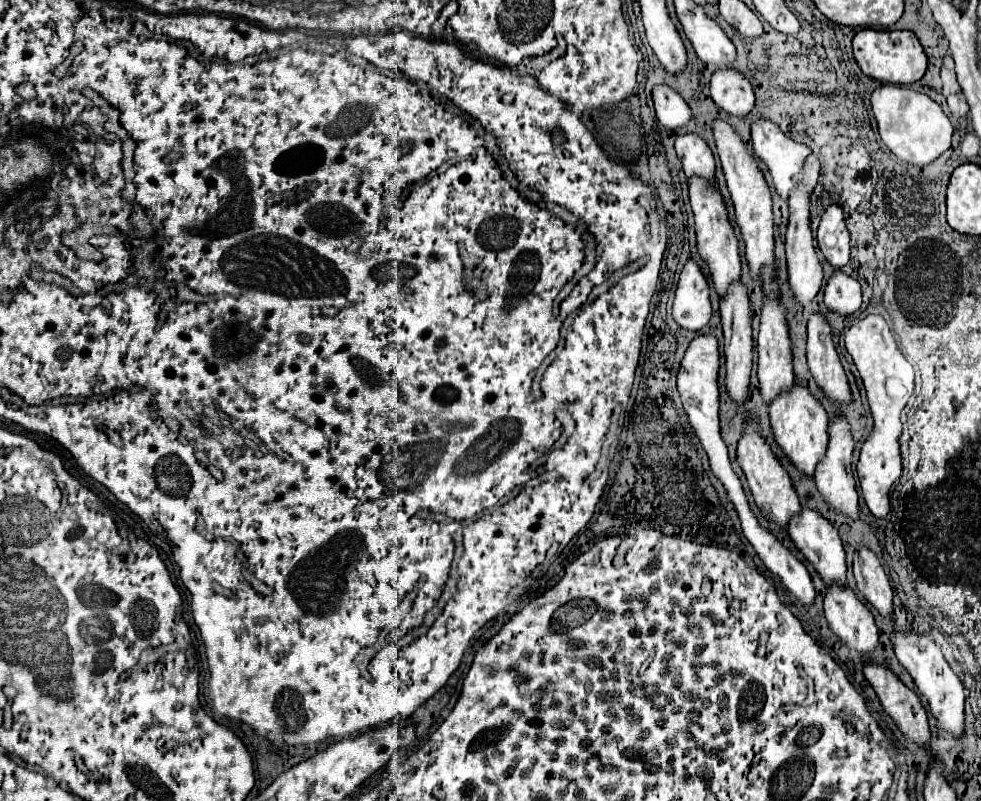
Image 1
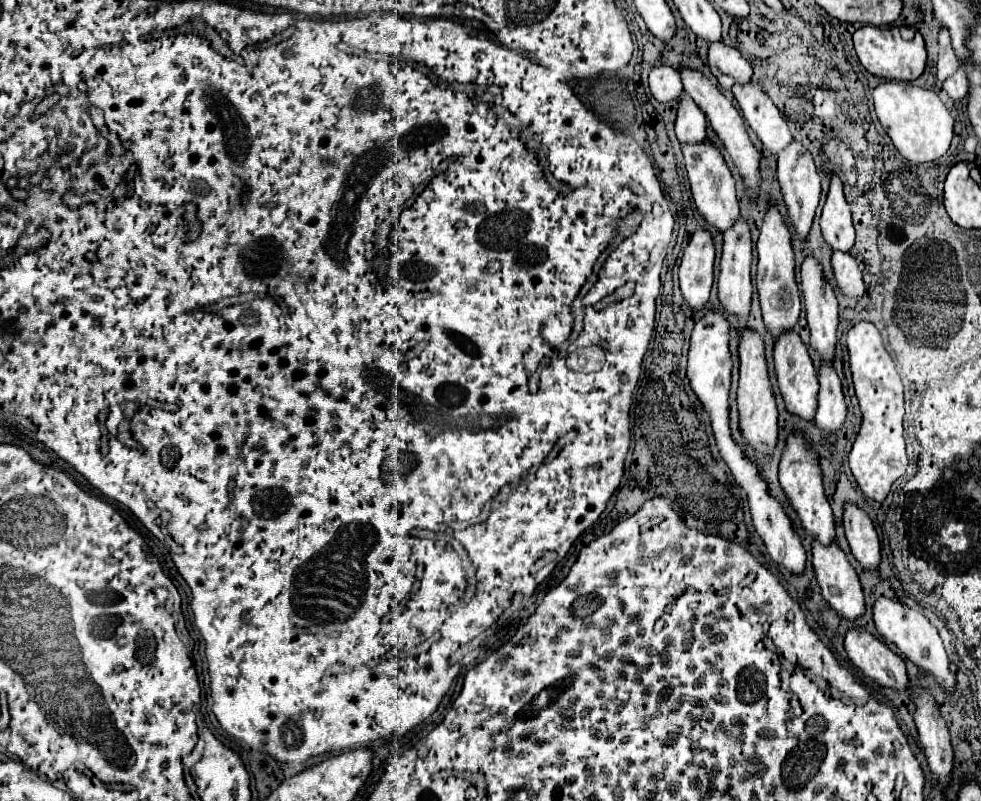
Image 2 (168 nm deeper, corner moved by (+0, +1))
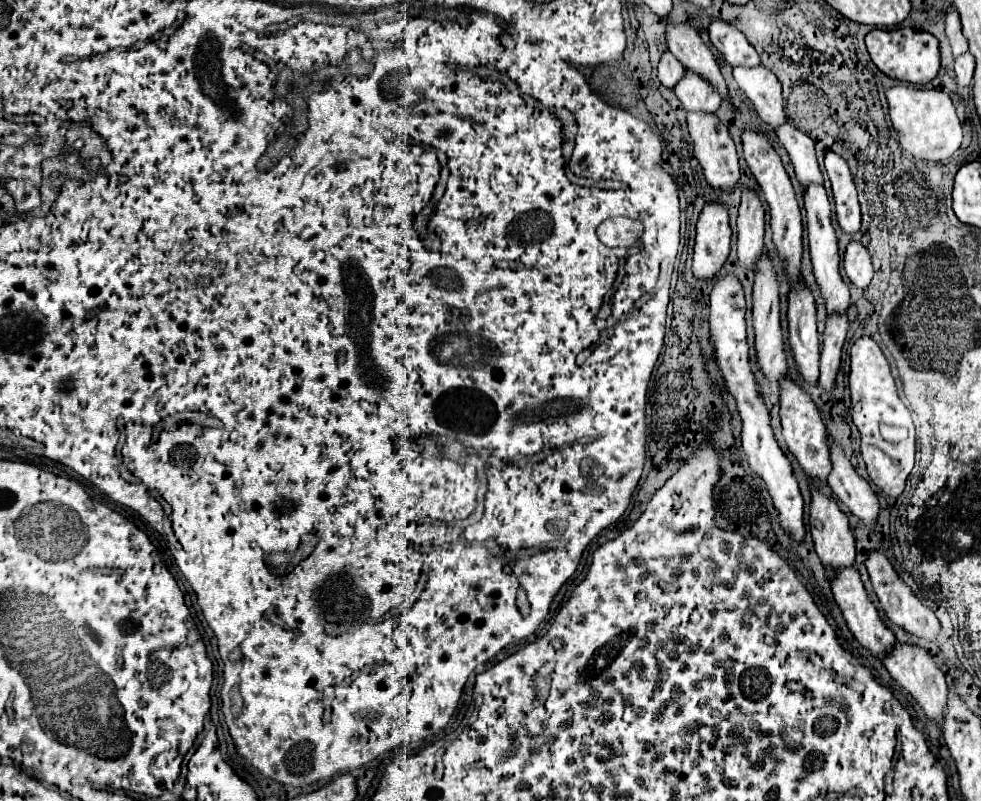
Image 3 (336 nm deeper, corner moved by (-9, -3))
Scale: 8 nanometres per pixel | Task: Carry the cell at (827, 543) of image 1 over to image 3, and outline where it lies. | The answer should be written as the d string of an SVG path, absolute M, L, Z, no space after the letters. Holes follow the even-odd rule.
M784 375L784 379L780 379L780 419L782 419L782 431L784 431L784 439L786 439L788 449L794 453L794 457L798 459L798 463L802 465L802 469L808 477L820 479L820 491L830 495L832 491L826 483L826 477L828 477L828 471L830 471L826 427L822 423L820 411L814 405L812 397L796 381L792 381L788 375Z

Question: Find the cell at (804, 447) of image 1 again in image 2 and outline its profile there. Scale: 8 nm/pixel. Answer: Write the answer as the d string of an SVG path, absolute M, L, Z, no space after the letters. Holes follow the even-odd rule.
M795 331L779 337L779 343L775 345L775 351L773 351L773 359L775 359L775 375L777 375L779 391L781 391L781 397L785 401L787 411L795 417L811 421L815 417L815 411L817 411L819 381L817 381L817 373L813 369L811 357L807 353L807 347L801 343L801 339Z

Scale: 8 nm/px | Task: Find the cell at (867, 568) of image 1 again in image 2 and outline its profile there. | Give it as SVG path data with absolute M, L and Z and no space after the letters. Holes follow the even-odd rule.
M849 503L845 505L843 527L851 553L863 571L877 571L881 565L881 543L869 515Z

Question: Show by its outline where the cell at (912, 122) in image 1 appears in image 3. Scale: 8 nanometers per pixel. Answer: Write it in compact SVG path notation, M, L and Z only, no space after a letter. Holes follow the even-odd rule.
M896 85L886 91L890 105L892 127L898 133L900 145L910 151L916 159L944 161L952 157L962 143L962 125L958 121L952 99L940 89L922 89L916 85Z

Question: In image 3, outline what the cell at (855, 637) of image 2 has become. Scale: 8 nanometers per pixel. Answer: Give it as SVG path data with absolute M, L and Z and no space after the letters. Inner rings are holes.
M852 565L852 567L840 567L834 577L830 579L830 585L832 585L832 595L834 595L834 601L838 603L838 607L842 609L842 615L850 627L850 631L854 633L854 637L858 639L860 645L864 645L866 649L870 649L878 659L884 659L884 655L888 653L888 649L894 645L896 637L894 633L886 627L886 623L882 621L882 617L878 615L878 609L874 607L874 603L870 601L864 585L862 585L862 579L860 579L860 573L858 569Z

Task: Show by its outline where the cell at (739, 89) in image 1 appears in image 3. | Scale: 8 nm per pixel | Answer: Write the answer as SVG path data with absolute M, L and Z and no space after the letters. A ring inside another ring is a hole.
M712 17L710 25L708 25L708 33L710 33L710 41L712 45L722 53L722 57L732 65L746 65L746 67L754 67L760 63L760 57L756 53L756 49L748 43L746 35L736 29L732 23L726 23L720 17Z

